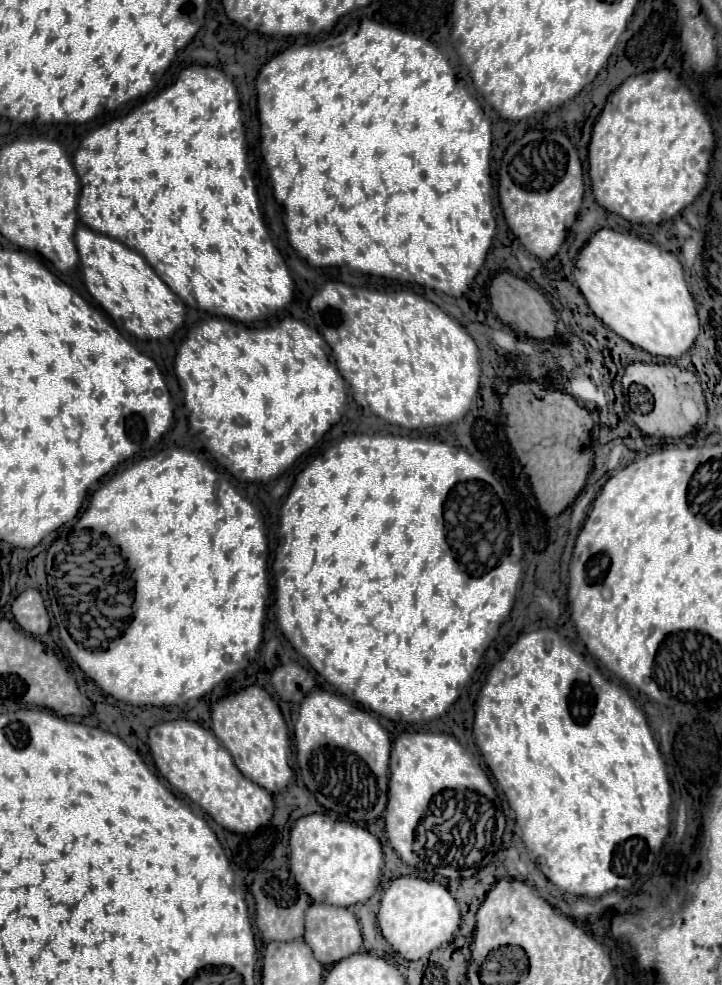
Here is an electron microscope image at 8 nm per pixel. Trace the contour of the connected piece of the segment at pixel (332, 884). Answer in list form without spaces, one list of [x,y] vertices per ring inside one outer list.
[[[326,813],[304,815],[294,823],[294,827],[290,831],[290,871],[292,871],[292,851],[294,851],[294,877],[296,877],[296,883],[316,903],[342,905],[342,907],[364,903],[372,897],[372,893],[376,891],[376,887],[380,883],[380,871],[382,871],[382,865],[384,865],[382,845],[380,845],[376,835],[372,835],[368,829],[358,827],[354,823],[332,819]]]

